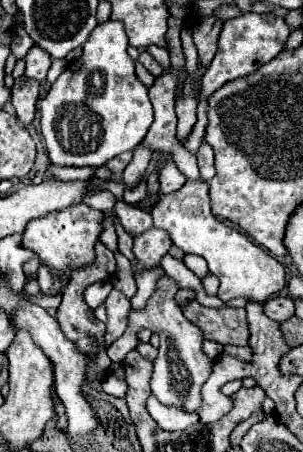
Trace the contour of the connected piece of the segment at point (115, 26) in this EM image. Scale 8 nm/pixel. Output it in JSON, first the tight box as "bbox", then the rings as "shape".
{"bbox":[41,20,153,166],"shape":[[[113,20],[91,32],[81,58],[65,68],[41,100],[41,134],[47,156],[57,166],[103,166],[117,154],[141,144],[151,122],[153,106],[127,54],[125,28]]]}

